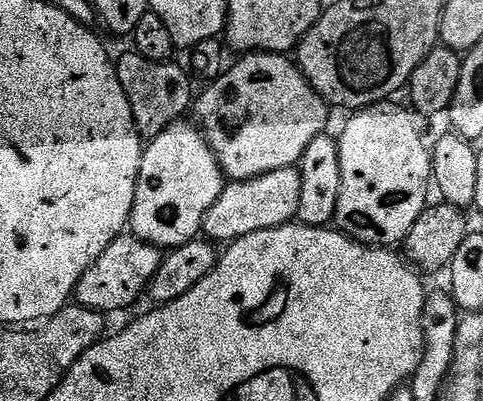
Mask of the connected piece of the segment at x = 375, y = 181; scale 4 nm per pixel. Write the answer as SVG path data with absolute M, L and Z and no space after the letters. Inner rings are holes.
M383 102L380 104L372 104L368 108L357 109L353 113L354 116L342 128L342 136L337 137L338 157L340 158L340 198L336 202L336 214L333 223L338 231L350 236L353 240L359 240L362 244L372 244L375 246L398 246L405 241L406 235L412 230L412 226L416 226L416 218L420 218L420 214L428 207L428 201L432 196L432 152L422 141L422 132L418 129L419 121L416 119L415 113L409 107L394 104L398 102Z

